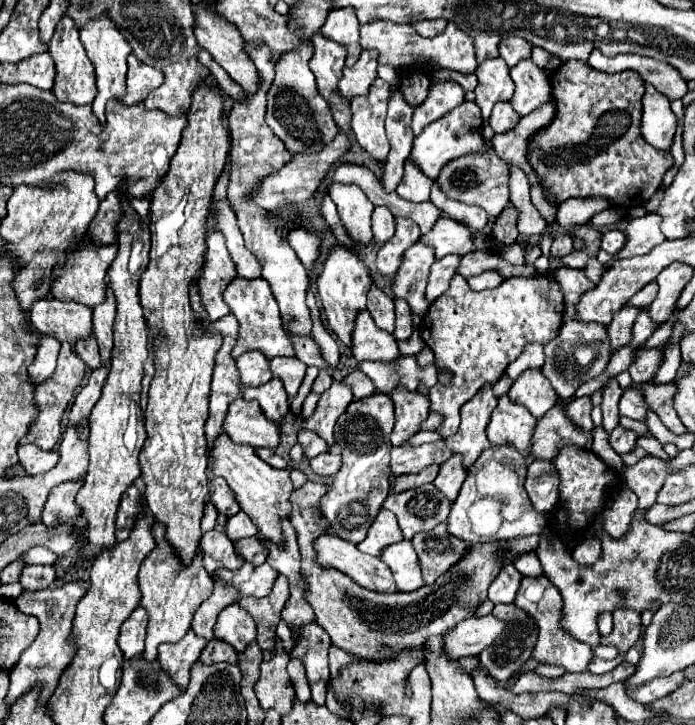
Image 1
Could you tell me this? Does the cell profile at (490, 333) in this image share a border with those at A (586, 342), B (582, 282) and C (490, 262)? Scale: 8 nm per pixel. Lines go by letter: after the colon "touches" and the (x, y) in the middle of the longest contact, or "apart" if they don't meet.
A: touches (557, 335)
B: touches (558, 280)
C: touches (520, 276)

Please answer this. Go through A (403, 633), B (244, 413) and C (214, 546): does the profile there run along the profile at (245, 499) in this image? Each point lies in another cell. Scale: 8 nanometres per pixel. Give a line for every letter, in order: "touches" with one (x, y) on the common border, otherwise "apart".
A: touches (290, 503)
B: touches (238, 443)
C: apart

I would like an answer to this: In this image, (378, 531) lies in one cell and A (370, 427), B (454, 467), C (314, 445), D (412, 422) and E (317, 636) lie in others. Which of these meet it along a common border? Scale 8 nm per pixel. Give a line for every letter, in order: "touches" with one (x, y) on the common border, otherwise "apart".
A: touches (370, 526)
B: apart
C: apart
D: apart
E: apart

